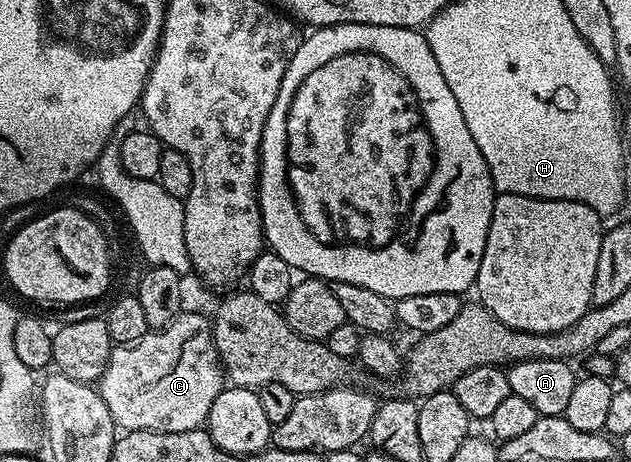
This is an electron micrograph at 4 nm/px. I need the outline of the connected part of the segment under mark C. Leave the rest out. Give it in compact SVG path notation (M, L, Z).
M183 310L166 327L147 331L140 341L120 343L111 350L108 365L96 383L98 392L112 413L115 428L128 431L163 431L184 433L207 426L212 401L224 390L222 361L214 344L214 329L209 318L198 311Z

